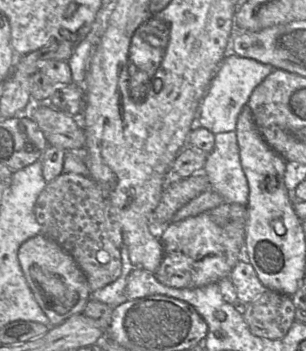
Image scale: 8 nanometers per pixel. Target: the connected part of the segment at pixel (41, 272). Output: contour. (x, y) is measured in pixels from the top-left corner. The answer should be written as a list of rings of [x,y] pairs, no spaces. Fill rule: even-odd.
[[[40,233],[20,246],[18,261],[36,302],[51,326],[57,326],[69,317],[83,313],[91,298],[88,281],[73,257],[60,245]]]

